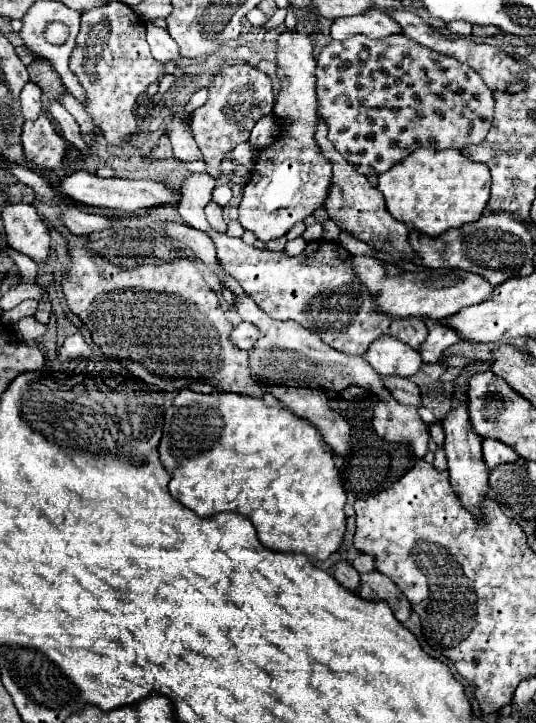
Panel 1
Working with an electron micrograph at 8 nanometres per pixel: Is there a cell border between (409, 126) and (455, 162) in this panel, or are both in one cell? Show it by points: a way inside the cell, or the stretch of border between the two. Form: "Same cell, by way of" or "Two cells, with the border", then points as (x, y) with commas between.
Two cells, with the border (378, 176), (390, 170), (394, 164), (401, 162), (421, 147), (431, 148), (433, 151), (448, 148), (462, 151)

